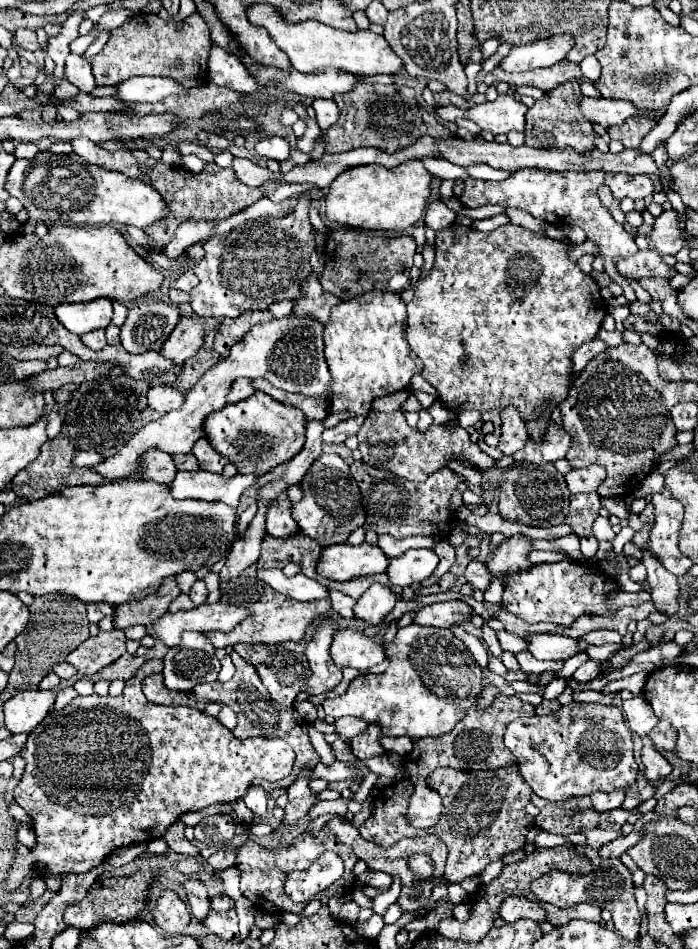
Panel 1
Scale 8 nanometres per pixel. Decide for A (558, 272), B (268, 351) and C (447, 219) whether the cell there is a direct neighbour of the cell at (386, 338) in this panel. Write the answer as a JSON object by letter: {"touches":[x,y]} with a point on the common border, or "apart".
{"A":{"touches":[408,343]},"B":{"touches":[327,363]},"C":"apart"}

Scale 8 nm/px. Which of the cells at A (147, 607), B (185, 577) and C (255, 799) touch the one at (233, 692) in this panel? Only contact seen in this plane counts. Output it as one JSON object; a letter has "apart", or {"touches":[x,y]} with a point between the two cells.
{"A":"apart","B":"apart","C":{"touches":[261,787]}}

